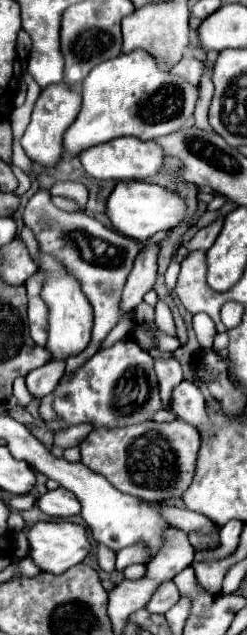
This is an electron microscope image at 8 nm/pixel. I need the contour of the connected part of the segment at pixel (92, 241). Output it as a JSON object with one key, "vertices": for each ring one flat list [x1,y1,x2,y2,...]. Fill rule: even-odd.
{"vertices":[[39,190,27,202,23,220,33,230,35,238,39,242,39,248,57,256,81,280,83,292,89,298,93,312,95,312,93,338,91,338,89,346,81,354,67,360,65,376,71,376,77,368,81,368,99,350,99,346,105,340,105,336,109,334,109,330,123,318,125,312,121,310,121,294,123,294,127,276,133,268,133,260,135,260,137,252,141,250,141,244,123,234,117,234,115,230,103,226,101,222,87,216,85,212,69,214,69,212,59,210,51,202,49,190]]}

